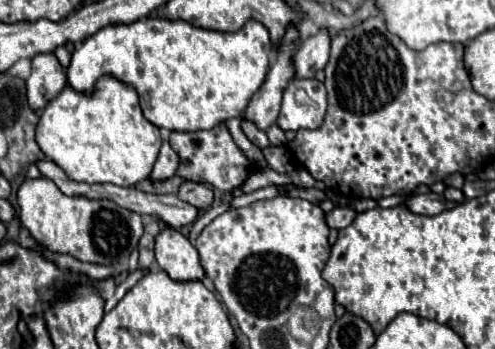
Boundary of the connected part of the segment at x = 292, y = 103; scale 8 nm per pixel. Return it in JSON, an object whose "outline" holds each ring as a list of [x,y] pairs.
{"outline":[[[317,79],[291,81],[283,91],[283,103],[277,125],[283,131],[319,129],[327,111],[327,91]]]}

